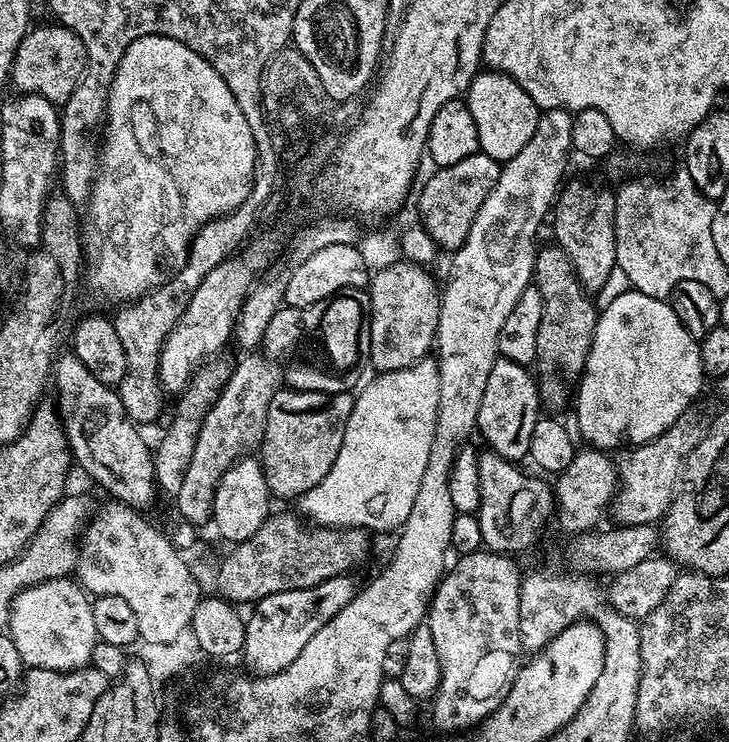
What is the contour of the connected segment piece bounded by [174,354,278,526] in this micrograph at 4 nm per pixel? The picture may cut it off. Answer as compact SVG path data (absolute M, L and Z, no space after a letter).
M244 354L236 364L236 369L227 373L223 388L216 396L216 401L208 407L202 426L198 430L198 438L194 442L194 455L190 457L190 466L186 466L186 478L182 478L182 490L174 498L176 508L181 512L183 519L195 526L202 526L212 520L212 507L220 480L236 465L237 460L245 455L247 448L252 449L264 439L264 427L270 410L270 402L278 391L278 372L271 360L263 355Z

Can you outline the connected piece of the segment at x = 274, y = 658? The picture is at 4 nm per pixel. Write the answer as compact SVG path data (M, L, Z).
M351 575L335 576L326 582L316 584L313 588L298 590L282 590L278 594L270 594L257 600L251 609L252 617L246 620L248 633L244 639L242 661L249 673L254 676L278 674L302 654L306 642L352 601L358 591L358 584L352 581Z

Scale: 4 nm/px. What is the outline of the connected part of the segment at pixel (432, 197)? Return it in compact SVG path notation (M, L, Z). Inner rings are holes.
M479 151L470 158L462 158L462 162L454 162L454 166L433 171L433 176L425 182L420 192L419 223L430 234L437 249L455 250L462 246L486 194L490 194L494 182L498 182L501 167L501 161Z

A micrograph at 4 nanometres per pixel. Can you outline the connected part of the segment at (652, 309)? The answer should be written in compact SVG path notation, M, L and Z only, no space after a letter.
M627 290L621 296L616 296L608 305L603 305L602 311L596 318L596 329L594 330L594 338L592 339L592 349L588 355L587 362L584 363L584 371L579 377L580 393L576 396L576 408L574 415L578 418L578 426L580 427L580 440L585 445L591 446L596 450L613 450L619 444L624 444L629 440L629 445L647 444L649 440L658 438L665 430L672 425L677 418L686 411L688 407L697 399L696 396L700 392L700 387L706 383L704 375L704 367L700 361L700 345L697 337L692 336L686 330L686 326L682 326L682 322L678 322L678 314L674 314L671 303L668 300L659 300L658 298L650 298L646 294L635 290Z

